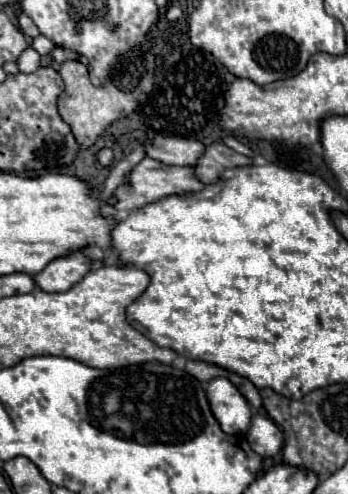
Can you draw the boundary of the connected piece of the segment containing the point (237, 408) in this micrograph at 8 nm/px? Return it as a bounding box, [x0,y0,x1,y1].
[208,377,252,433]

